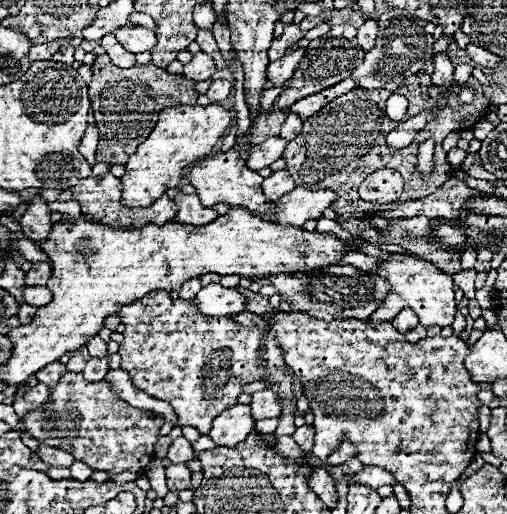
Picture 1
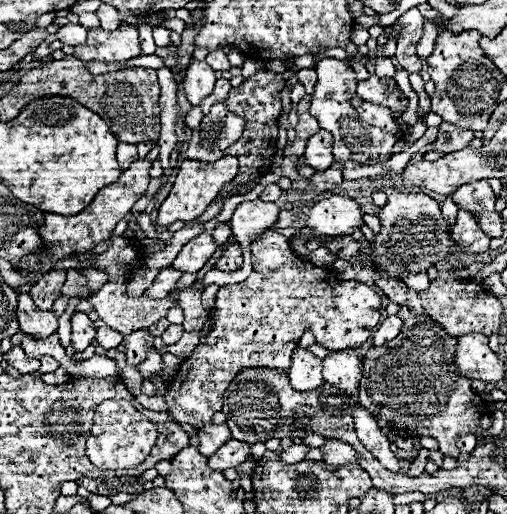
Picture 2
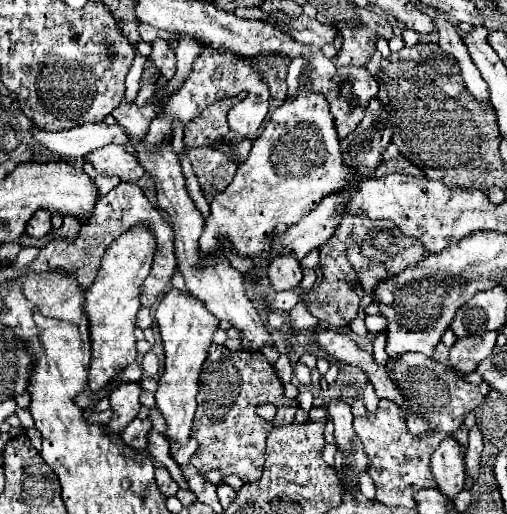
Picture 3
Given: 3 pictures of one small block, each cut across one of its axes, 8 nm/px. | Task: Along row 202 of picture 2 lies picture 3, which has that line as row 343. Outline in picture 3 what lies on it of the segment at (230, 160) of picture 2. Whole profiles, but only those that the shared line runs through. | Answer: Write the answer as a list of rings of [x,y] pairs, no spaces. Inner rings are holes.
[[[170,290],[156,308],[156,322],[160,328],[162,344],[164,344],[164,374],[158,380],[158,390],[154,394],[156,406],[166,418],[168,440],[176,440],[180,446],[186,446],[190,440],[190,426],[196,412],[196,392],[198,392],[198,376],[200,368],[206,360],[208,348],[212,344],[212,336],[218,328],[218,320],[200,304],[200,300],[192,298],[192,294],[184,294],[178,290]]]

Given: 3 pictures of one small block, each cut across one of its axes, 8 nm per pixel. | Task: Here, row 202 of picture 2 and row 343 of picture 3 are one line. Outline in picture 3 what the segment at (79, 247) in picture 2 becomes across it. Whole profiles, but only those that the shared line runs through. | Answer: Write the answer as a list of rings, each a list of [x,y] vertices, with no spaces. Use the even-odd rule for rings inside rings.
[[[134,228],[116,240],[104,254],[94,284],[84,294],[84,312],[90,322],[92,358],[88,368],[88,388],[96,394],[112,382],[130,362],[136,360],[136,314],[140,310],[138,288],[152,270],[154,240],[148,228]]]

